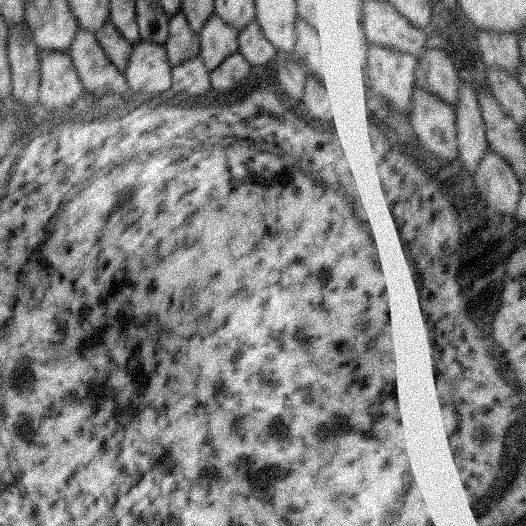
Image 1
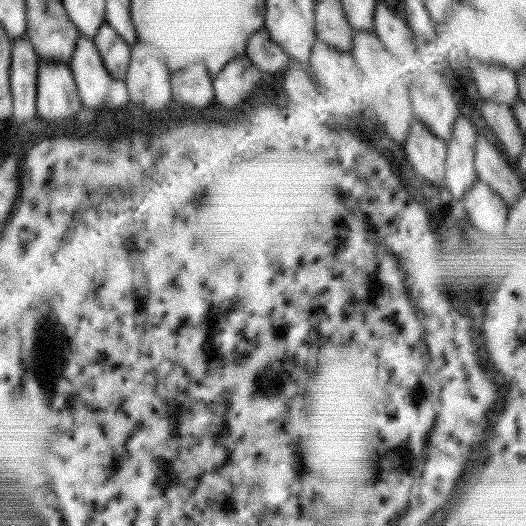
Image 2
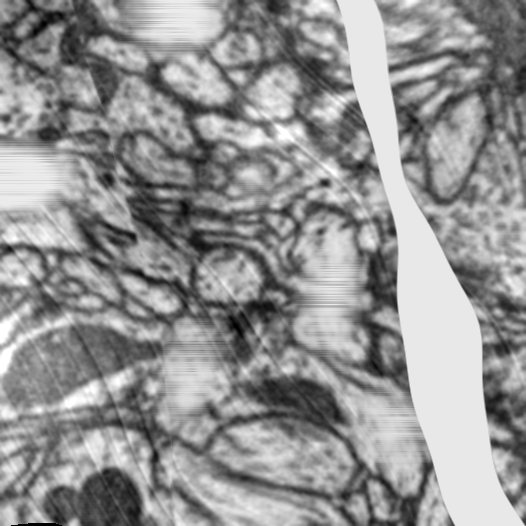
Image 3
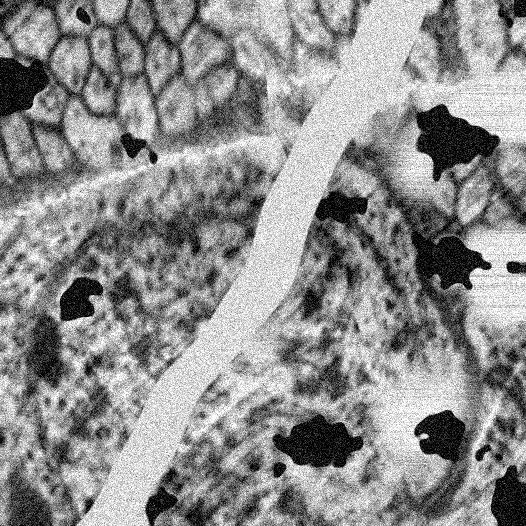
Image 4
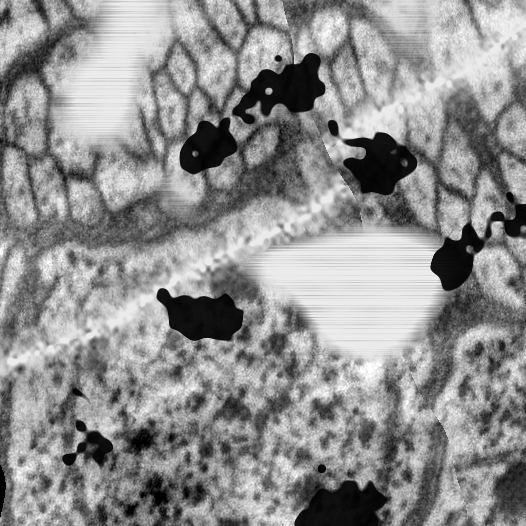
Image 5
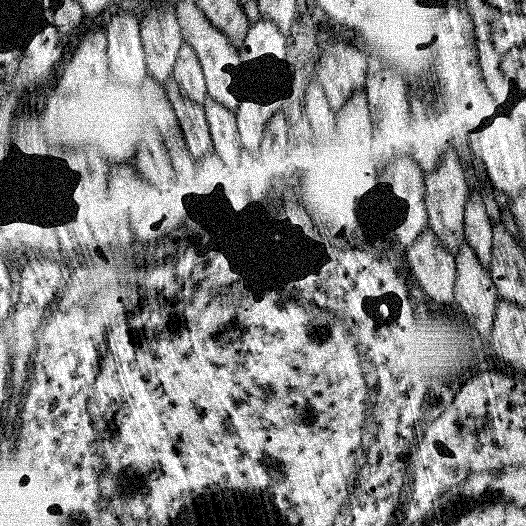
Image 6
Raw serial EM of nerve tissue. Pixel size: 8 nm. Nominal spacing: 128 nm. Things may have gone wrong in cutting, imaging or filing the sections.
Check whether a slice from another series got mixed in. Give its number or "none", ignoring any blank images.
3

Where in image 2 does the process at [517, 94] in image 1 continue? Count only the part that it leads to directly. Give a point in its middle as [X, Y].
[501, 119]

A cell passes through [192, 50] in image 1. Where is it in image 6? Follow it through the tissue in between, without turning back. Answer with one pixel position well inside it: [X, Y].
[227, 143]

